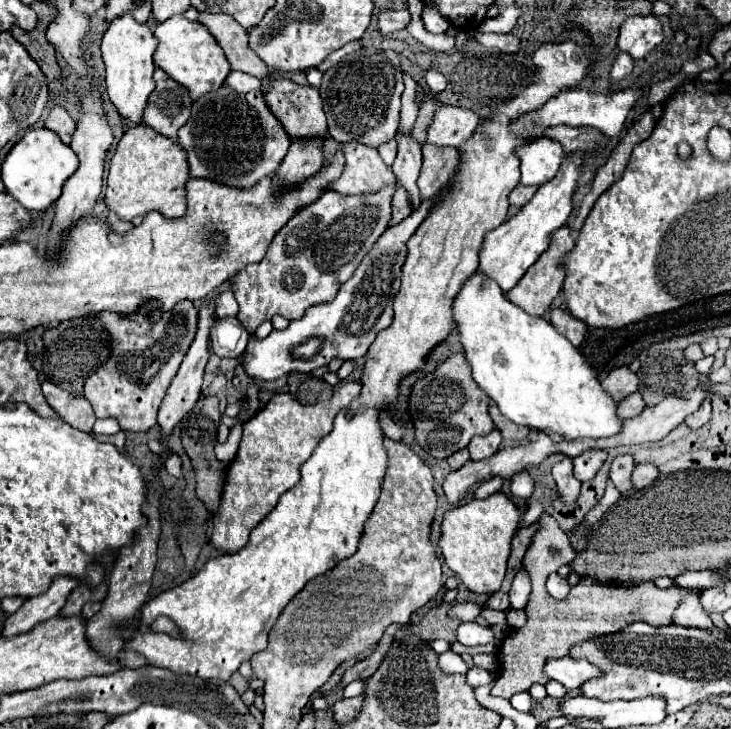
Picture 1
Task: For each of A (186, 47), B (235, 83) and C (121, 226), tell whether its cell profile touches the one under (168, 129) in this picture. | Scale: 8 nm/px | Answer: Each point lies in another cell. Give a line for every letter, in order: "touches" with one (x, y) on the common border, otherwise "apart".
A: touches (176, 82)
B: apart
C: apart

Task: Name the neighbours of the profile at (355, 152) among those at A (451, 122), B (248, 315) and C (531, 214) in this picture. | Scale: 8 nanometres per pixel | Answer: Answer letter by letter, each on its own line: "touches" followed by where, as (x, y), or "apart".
A: apart
B: touches (363, 192)
C: apart

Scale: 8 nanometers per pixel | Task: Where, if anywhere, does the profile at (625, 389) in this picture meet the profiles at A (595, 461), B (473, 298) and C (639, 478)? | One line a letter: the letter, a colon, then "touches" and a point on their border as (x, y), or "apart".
A: apart
B: touches (606, 391)
C: apart

